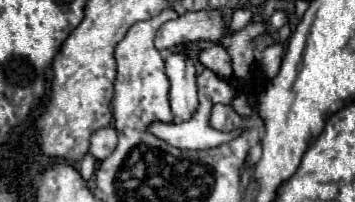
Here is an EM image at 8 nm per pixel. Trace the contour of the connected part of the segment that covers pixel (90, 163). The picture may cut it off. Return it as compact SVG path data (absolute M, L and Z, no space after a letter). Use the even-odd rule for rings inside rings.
M86 154L86 156L84 156L84 160L80 162L80 174L82 174L82 178L84 178L86 182L88 182L88 180L94 176L94 166L96 166L94 156Z

